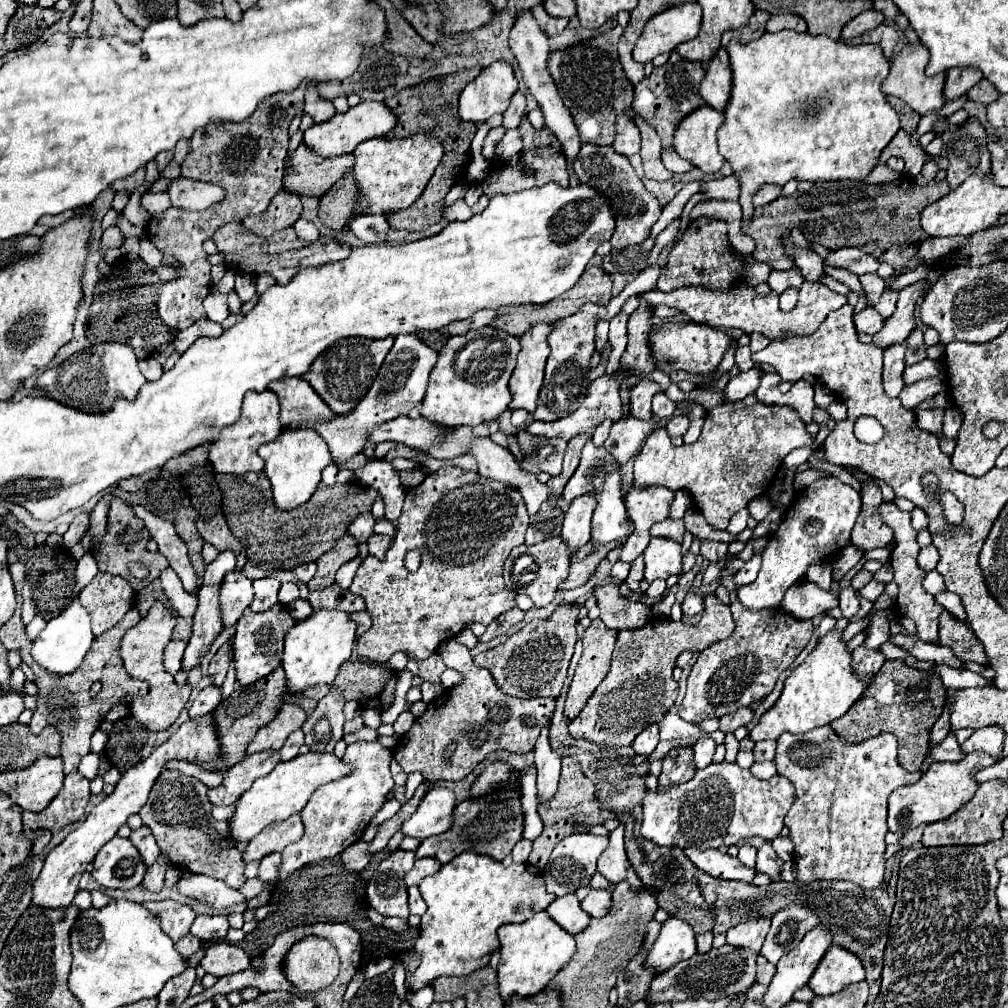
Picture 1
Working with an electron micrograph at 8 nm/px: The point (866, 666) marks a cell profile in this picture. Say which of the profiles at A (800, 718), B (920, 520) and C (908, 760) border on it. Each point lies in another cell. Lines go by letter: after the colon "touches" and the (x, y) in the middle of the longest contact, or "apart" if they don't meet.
A: touches (853, 668)
B: apart
C: touches (880, 668)

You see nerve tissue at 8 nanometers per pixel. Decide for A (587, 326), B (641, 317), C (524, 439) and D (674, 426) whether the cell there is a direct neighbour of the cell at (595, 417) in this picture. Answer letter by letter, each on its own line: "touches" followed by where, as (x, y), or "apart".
A: touches (568, 414)
B: touches (619, 391)
C: touches (543, 436)
D: apart

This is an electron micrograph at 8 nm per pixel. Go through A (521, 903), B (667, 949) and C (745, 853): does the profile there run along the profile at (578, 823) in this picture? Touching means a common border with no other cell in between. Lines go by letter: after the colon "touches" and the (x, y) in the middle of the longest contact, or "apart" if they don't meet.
A: touches (535, 866)
B: apart
C: apart

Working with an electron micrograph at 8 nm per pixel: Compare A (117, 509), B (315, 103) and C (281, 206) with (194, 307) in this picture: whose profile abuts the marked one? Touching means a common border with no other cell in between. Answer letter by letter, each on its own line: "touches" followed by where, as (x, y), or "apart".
A: apart
B: touches (304, 96)
C: touches (266, 206)

